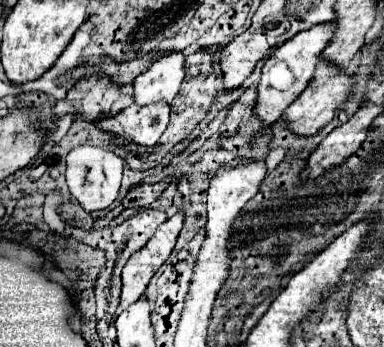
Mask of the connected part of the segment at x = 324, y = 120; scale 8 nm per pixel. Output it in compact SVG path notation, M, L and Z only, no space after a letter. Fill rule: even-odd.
M321 59L317 63L315 75L313 75L311 83L307 85L307 89L283 111L283 119L285 119L287 127L299 137L311 137L311 135L319 133L333 119L335 109L345 107L345 101L349 99L351 89L353 89L353 81L355 81L355 77L337 69L333 63Z

